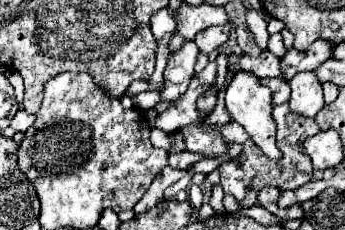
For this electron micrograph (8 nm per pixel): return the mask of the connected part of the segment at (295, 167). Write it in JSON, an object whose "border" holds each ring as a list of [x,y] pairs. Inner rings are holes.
{"border":[[[286,103],[276,105],[274,111],[272,111],[272,117],[274,117],[274,121],[278,125],[276,143],[278,143],[278,147],[282,151],[280,159],[276,159],[276,161],[268,159],[262,151],[258,151],[258,147],[254,145],[254,141],[248,139],[242,145],[242,153],[236,159],[220,165],[220,175],[222,175],[220,177],[220,185],[224,187],[224,193],[232,195],[238,201],[240,207],[254,207],[254,205],[258,205],[258,201],[256,201],[258,191],[264,185],[268,185],[268,183],[272,183],[278,189],[296,189],[296,187],[304,185],[306,181],[310,181],[310,177],[312,177],[312,161],[304,153],[302,143],[304,143],[306,137],[316,135],[320,131],[320,127],[316,125],[314,119],[290,113]]]}

